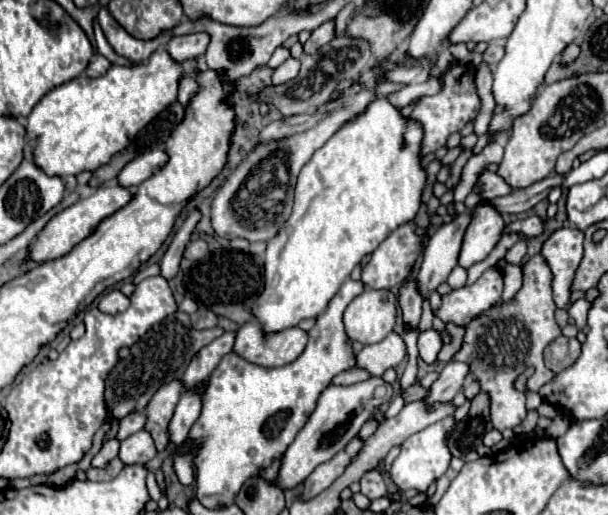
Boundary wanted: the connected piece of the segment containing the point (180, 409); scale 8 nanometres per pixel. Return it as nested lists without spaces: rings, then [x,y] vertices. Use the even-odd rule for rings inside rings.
[[[201,385],[195,391],[185,391],[175,407],[173,419],[169,423],[169,443],[173,447],[181,447],[181,443],[185,443],[189,429],[193,427],[193,423],[197,421],[199,413],[201,413],[201,391],[205,385]]]

